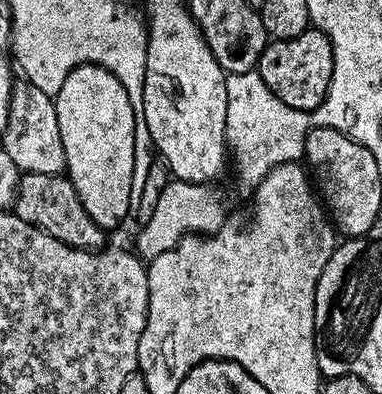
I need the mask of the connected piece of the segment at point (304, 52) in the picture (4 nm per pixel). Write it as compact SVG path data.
M309 27L292 39L271 40L268 45L276 59L276 63L272 63L272 75L284 75L284 83L292 79L290 87L280 87L282 91L280 101L292 109L303 111L316 111L323 106L331 92L336 75L336 68L334 69L336 51L327 35L315 27Z

